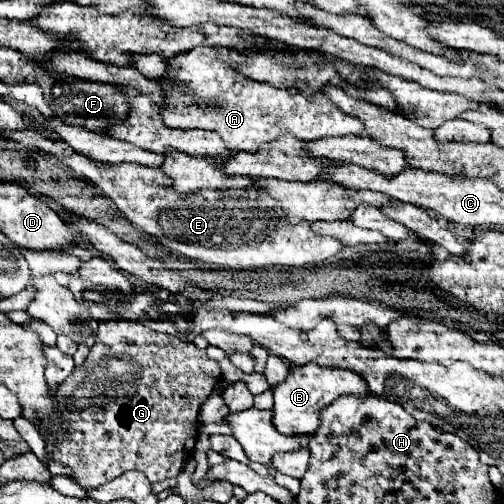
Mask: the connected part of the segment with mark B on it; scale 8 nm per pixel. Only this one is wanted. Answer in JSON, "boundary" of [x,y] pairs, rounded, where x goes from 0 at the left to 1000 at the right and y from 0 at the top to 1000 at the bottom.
{"boundary":[[[625,722],[605,726],[581,726],[569,754],[558,758],[550,770],[542,770],[546,782],[546,806],[542,806],[542,841],[558,861],[617,861],[625,849],[633,849],[633,817],[649,810],[665,790],[673,786],[732,786],[728,758],[716,754],[708,738],[696,734],[673,734],[673,730],[637,730]]]}

